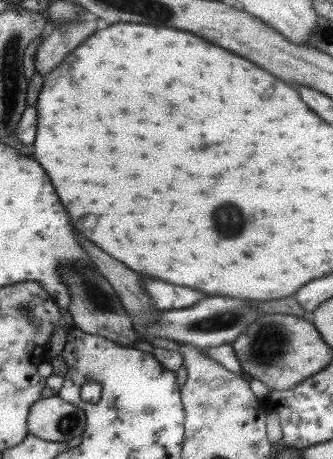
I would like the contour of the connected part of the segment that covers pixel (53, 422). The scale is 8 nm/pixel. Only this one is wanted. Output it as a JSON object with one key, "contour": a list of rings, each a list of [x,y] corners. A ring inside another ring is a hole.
{"contour":[[[56,395],[41,398],[31,407],[27,430],[48,442],[66,443],[75,436],[82,435],[86,424],[86,412]]]}

